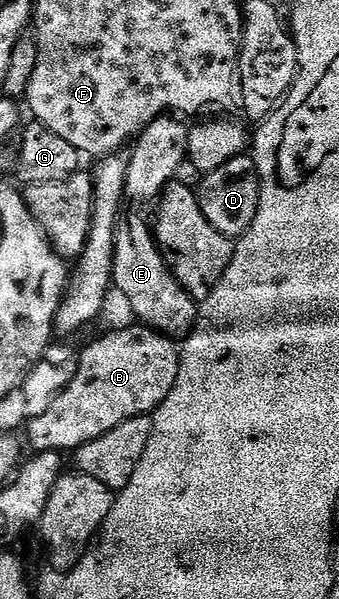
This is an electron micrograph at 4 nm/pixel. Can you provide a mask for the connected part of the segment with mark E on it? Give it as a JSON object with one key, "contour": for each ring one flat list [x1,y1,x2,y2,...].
{"contour":[[164,116,153,120,145,127,142,134,134,139,133,147,130,151,129,176,125,178,124,203,127,207,119,216,119,227,115,229,115,263,113,264,113,283,116,291,127,297,127,302,131,305,131,310,136,314,136,319,145,323,148,327,158,330,160,333,167,334,171,338,186,337,194,329,195,321,198,318,198,307,196,299,192,298,188,290,183,289,183,285,177,281,172,274,170,266,159,243,155,240,152,219,143,209,147,205,154,203,159,195,163,193,165,187,176,177,175,174,182,168,183,162,188,161,187,156,187,136,189,133,188,123,175,116]]}

